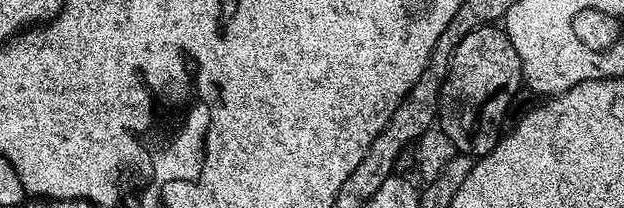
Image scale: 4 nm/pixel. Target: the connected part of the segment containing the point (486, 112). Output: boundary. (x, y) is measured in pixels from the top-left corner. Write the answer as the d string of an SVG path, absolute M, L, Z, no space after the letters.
M493 24L481 26L459 40L441 89L439 111L439 127L451 138L458 154L480 156L495 148L503 134L501 121L506 121L511 100L522 86L519 52L504 29Z

